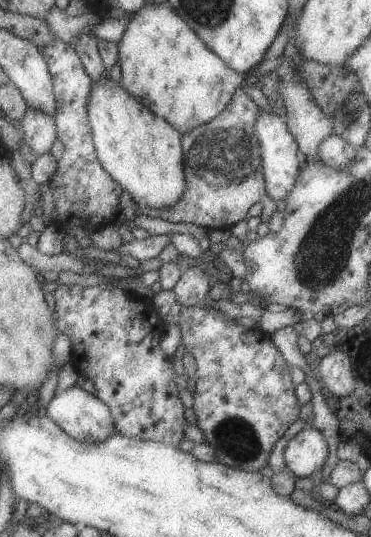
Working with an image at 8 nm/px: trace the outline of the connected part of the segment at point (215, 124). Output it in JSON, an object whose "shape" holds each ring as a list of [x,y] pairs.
{"shape":[[[238,88],[233,91],[225,109],[215,118],[181,134],[184,174],[181,198],[169,208],[137,206],[136,215],[163,219],[173,224],[195,224],[208,233],[223,235],[247,217],[252,205],[261,203],[260,219],[267,224],[271,214],[276,211],[276,202],[266,193],[260,148],[253,134],[253,125],[259,111],[243,89]]]}

